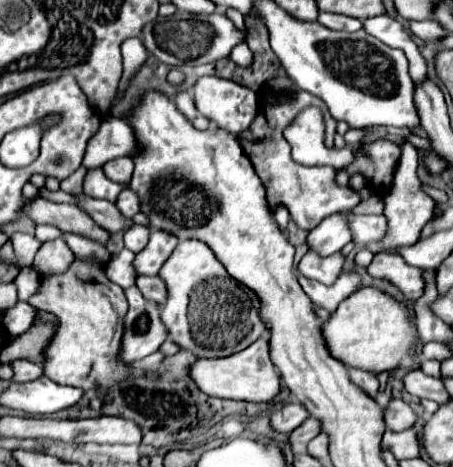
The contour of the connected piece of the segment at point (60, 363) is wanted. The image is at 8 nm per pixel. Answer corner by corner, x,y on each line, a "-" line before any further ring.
75,256
67,272
41,276
39,290
29,298
29,304
57,318
55,334
47,350
43,350
43,376
81,390
109,388
131,376
127,364
115,360
123,334
123,314
127,314
127,298
121,286
109,282
95,258
83,260

